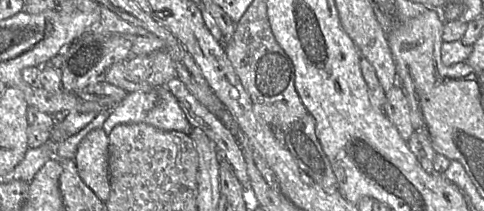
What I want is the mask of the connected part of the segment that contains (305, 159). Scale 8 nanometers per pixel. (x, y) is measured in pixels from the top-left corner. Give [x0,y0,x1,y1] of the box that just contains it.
[285,112,339,192]

